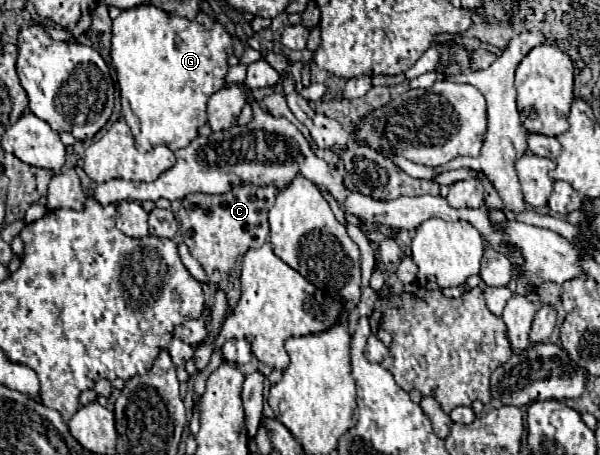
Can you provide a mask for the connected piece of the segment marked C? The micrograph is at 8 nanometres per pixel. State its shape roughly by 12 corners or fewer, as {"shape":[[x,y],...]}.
{"shape":[[277,186],[181,200],[179,232],[209,284],[261,248]]}

